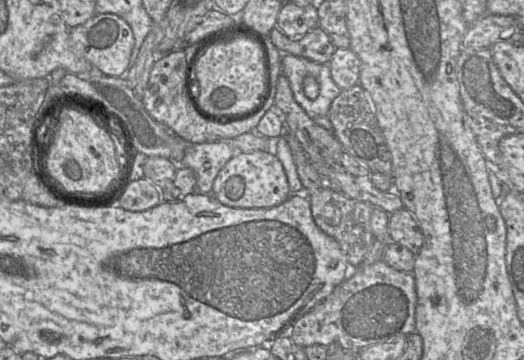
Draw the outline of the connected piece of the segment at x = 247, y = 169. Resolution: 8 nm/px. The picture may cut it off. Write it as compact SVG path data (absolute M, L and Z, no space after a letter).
M269 151L237 152L216 176L212 195L223 205L232 208L271 208L285 202L289 183L283 165Z

